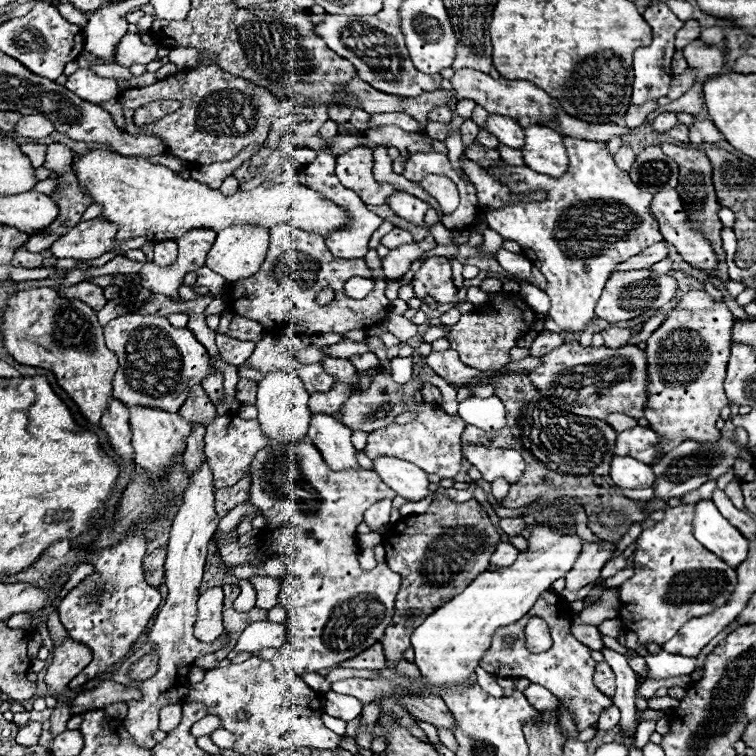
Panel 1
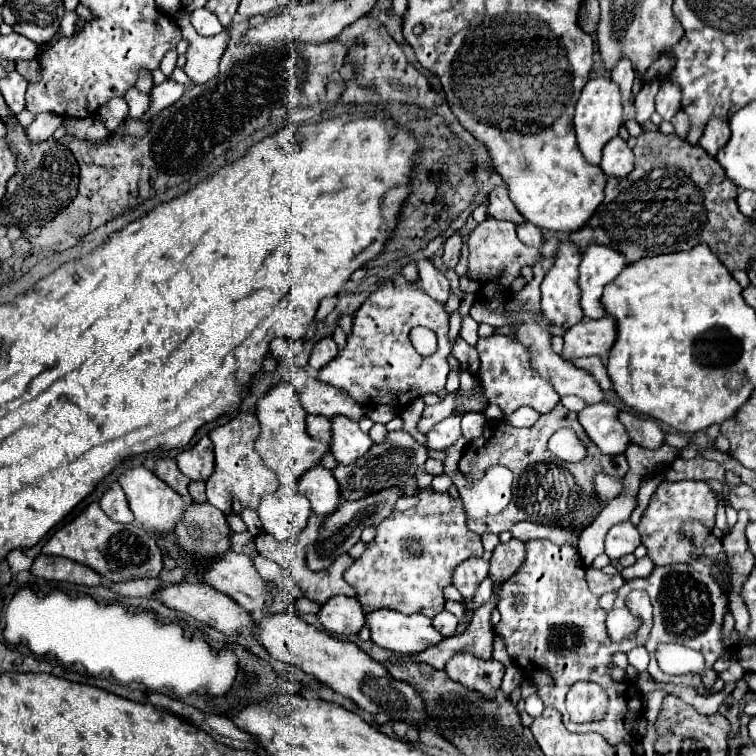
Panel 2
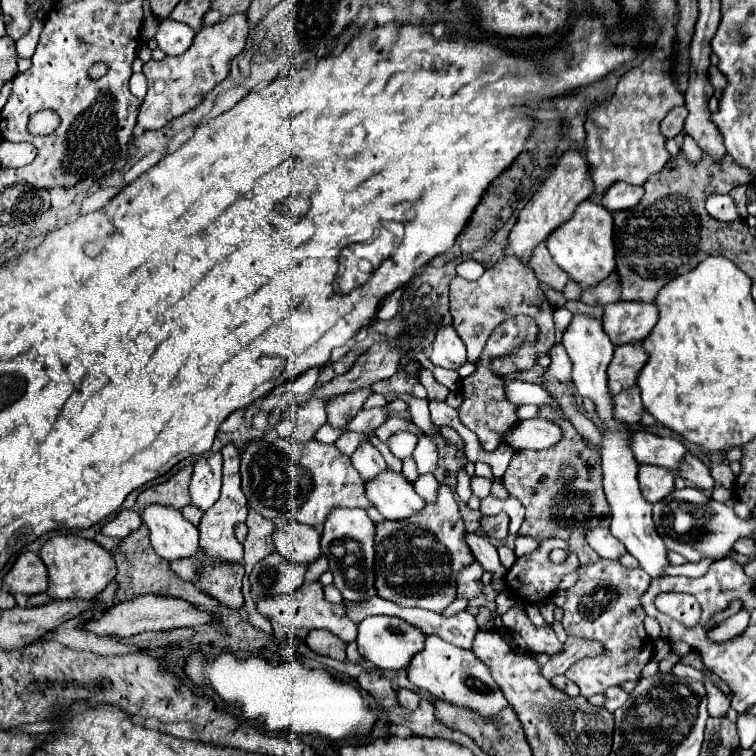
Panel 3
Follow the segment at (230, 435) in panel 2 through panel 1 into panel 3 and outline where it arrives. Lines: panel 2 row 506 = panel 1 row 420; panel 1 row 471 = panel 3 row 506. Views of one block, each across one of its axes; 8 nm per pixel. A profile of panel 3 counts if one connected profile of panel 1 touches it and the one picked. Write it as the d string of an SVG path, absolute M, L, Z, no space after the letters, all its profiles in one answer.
M226 444L224 450L220 450L224 456L224 484L222 484L222 496L218 498L218 502L208 508L208 512L204 512L198 530L200 530L200 546L212 554L218 560L224 562L240 562L242 560L242 544L236 540L234 536L234 526L238 522L246 522L248 516L248 504L246 504L246 496L242 492L240 486L240 456L238 456L238 448L236 444Z

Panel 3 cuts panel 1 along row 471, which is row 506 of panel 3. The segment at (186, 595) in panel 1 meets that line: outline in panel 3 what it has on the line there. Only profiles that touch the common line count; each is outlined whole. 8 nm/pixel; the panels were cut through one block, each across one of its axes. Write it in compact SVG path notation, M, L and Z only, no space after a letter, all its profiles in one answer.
M214 452L208 458L200 458L194 464L190 480L192 504L200 510L208 510L218 498L222 488L222 454Z

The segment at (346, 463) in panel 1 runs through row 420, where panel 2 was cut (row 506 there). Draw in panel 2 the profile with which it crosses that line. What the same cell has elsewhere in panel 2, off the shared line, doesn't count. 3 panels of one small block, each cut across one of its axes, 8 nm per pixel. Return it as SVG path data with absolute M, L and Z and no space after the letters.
M324 466L312 468L300 478L298 484L300 494L304 494L312 504L312 514L316 516L330 516L338 510L340 504L340 486L330 470Z

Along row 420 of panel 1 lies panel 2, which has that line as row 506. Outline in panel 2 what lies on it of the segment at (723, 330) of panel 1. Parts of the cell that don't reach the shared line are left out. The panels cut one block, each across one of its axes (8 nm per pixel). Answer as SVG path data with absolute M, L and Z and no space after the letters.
M682 480L682 482L662 482L658 490L654 492L650 506L646 508L638 530L642 536L642 544L648 548L648 556L656 566L674 564L674 562L686 562L692 560L692 548L690 540L678 534L678 528L684 524L686 518L700 520L706 528L714 528L714 516L716 516L718 500L712 492L712 488L706 482L698 480Z

